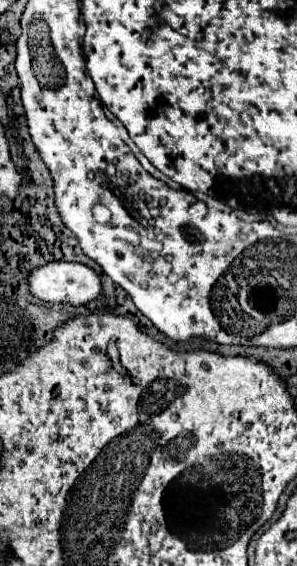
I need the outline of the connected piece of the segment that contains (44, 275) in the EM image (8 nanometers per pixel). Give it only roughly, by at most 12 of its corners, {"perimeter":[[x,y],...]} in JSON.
{"perimeter":[[65,260],[35,268],[29,292],[81,306],[101,294],[89,266]]}

